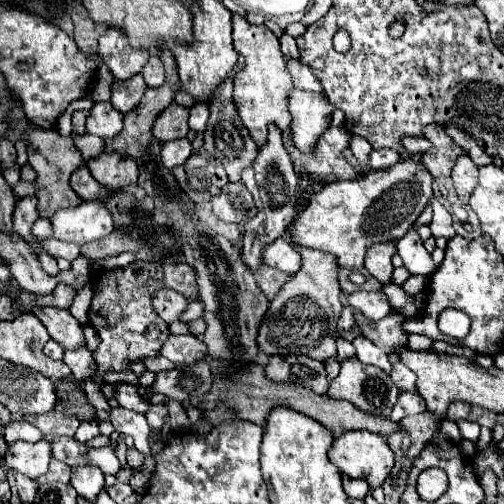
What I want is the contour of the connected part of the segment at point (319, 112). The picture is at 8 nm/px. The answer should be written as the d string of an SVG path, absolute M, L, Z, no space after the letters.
M292 89L290 113L292 113L292 137L300 151L310 151L316 139L330 127L334 107L324 93Z

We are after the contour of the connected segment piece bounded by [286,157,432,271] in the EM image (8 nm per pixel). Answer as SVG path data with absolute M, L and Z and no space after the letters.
M418 157L402 159L398 165L390 169L382 169L382 171L370 169L358 181L334 181L334 183L324 185L318 193L310 197L308 205L296 213L294 221L286 229L288 241L292 245L298 243L300 247L310 247L310 249L332 253L338 261L338 267L348 267L348 269L358 271L364 267L366 247L374 243L386 243L388 239L398 241L414 225L422 209L428 205L430 197L432 197L432 177L428 171L424 171L420 159Z

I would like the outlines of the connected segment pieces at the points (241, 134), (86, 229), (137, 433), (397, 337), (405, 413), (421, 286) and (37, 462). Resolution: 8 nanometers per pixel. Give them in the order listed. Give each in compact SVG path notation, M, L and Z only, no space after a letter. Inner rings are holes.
M232 77L224 81L224 85L218 89L218 93L214 95L212 103L210 103L210 119L204 131L204 149L214 155L214 159L218 159L224 167L224 171L228 173L228 179L232 183L240 181L240 173L242 169L250 167L250 163L254 163L258 149L254 145L254 141L250 139L246 127L242 125L242 121L238 119L238 113L234 109L232 103Z
M84 201L74 209L56 211L50 219L54 227L54 237L60 241L70 241L76 245L84 245L96 239L104 239L114 231L112 215L98 201Z
M116 407L110 411L110 423L118 433L132 437L132 443L140 453L150 455L150 449L148 449L150 427L142 415L136 415L134 411L126 411L124 407Z
M354 313L356 323L362 329L362 335L368 337L374 345L382 347L384 351L388 351L388 355L396 355L398 347L406 347L408 345L408 337L402 331L402 323L404 319L398 313L390 313L380 321L368 321L362 315Z
M406 391L406 393L400 393L398 403L394 405L390 419L392 421L400 421L404 417L410 417L410 415L416 415L416 413L424 413L424 411L426 411L424 399L418 393Z
M412 275L406 283L404 283L404 291L408 295L418 295L420 291L426 289L426 283L428 283L428 277L422 277L422 275Z
M16 441L6 451L6 465L34 481L48 471L50 459L52 459L50 445L46 441L38 443Z

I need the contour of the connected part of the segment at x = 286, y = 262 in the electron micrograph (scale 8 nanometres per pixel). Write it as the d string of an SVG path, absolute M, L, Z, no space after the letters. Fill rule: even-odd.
M280 237L264 249L264 263L270 267L276 267L288 275L294 275L294 271L298 271L298 267L302 265L302 257L286 241L286 237Z

